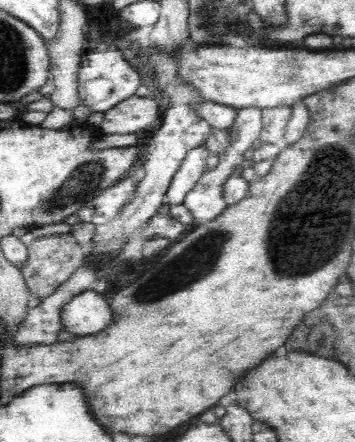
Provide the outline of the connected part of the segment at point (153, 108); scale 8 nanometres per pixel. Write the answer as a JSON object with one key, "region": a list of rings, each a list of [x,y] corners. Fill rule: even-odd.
{"region":[[[134,94],[104,113],[100,129],[104,134],[136,133],[151,128],[159,114],[154,97]]]}

